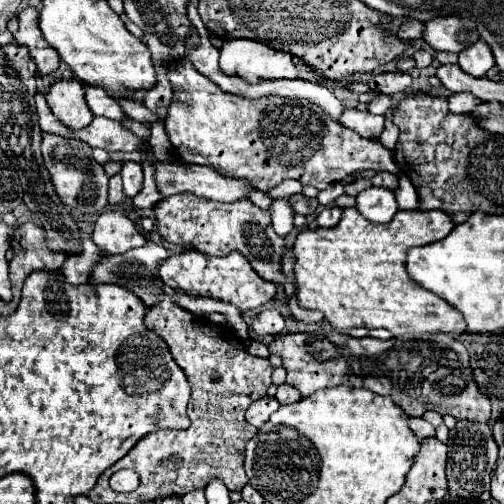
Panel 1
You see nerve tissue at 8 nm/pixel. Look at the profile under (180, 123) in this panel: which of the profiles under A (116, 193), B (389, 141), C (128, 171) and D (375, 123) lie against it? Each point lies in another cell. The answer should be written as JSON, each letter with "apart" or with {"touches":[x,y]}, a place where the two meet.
{"A":"apart","B":{"touches":[384,146]},"C":"apart","D":{"touches":[355,131]}}

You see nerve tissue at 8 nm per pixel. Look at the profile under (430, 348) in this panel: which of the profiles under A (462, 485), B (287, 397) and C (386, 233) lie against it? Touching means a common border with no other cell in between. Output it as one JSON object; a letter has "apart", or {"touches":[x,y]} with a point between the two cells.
{"A":{"touches":[473,421]},"B":{"touches":[294,388]},"C":{"touches":[447,333]}}

